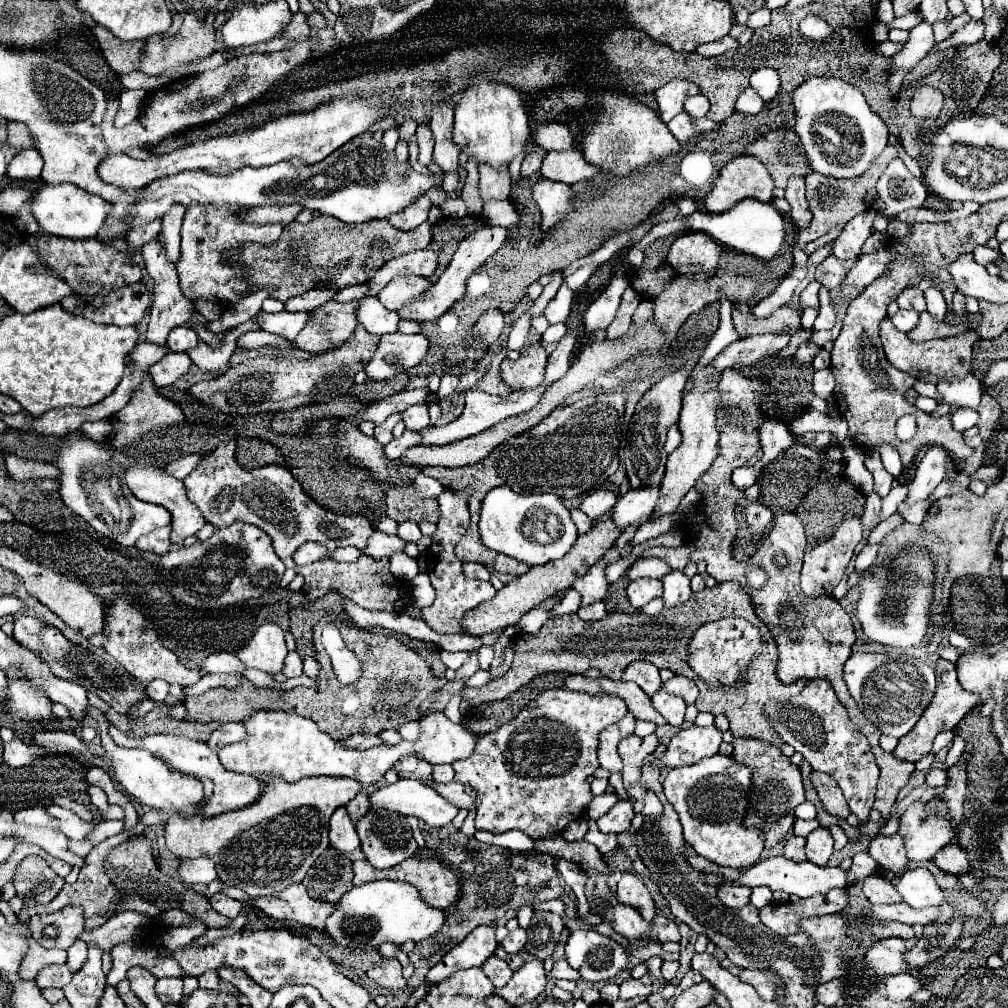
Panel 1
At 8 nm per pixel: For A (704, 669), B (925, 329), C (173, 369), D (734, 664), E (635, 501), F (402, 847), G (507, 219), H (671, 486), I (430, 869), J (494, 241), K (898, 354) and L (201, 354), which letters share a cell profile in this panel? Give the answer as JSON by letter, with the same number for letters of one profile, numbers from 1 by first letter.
{"A":1,"B":2,"C":3,"D":1,"E":4,"F":5,"G":6,"H":7,"I":8,"J":9,"K":10,"L":11}

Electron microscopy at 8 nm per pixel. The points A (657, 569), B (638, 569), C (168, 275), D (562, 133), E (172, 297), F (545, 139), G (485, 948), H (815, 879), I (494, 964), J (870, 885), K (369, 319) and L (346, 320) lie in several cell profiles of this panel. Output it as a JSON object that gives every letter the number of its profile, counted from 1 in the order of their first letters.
{"A":1,"B":1,"C":2,"D":3,"E":2,"F":3,"G":4,"H":5,"I":6,"J":7,"K":8,"L":9}

